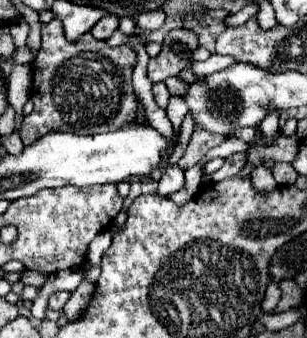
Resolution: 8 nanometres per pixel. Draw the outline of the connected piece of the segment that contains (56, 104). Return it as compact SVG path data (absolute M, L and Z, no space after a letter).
M55 18L49 24L43 24L41 29L41 47L35 57L33 66L33 78L37 84L41 84L41 100L35 102L35 110L25 116L23 128L21 128L21 140L25 146L31 146L35 140L39 140L43 134L51 130L65 130L75 134L101 134L119 130L121 126L133 122L137 118L137 96L133 92L131 74L137 62L137 54L131 46L117 46L111 48L103 40L95 40L89 32L83 34L79 42L69 42L63 36L61 22Z

